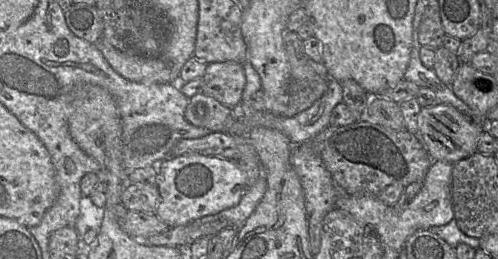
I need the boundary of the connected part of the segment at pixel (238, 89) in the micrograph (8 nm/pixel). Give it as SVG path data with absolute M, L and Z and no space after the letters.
M234 61L209 63L203 75L203 93L233 108L242 102L246 83L242 63Z

